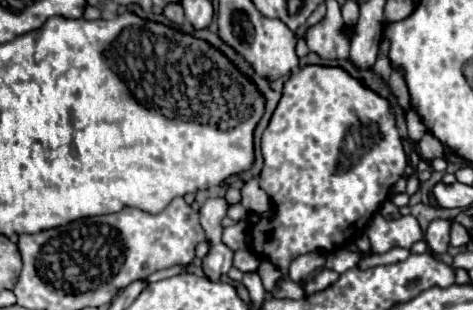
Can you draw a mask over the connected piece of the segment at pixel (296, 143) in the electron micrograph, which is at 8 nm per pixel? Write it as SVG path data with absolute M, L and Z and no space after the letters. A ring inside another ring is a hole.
M304 66L300 68L296 74L292 74L282 88L282 98L262 134L262 156L264 156L264 166L260 172L260 188L270 196L272 200L272 208L270 214L258 214L258 220L254 224L250 224L250 234L252 234L252 252L256 256L264 256L266 260L270 260L282 274L282 278L288 276L288 268L290 262L302 254L308 252L332 252L336 248L344 248L350 242L354 242L356 238L362 236L362 232L366 230L368 222L372 220L372 216L378 212L380 204L390 196L390 188L394 186L394 182L402 176L402 172L408 166L408 158L402 146L402 140L398 136L396 130L396 120L394 120L394 112L388 104L388 100L380 98L378 94L374 94L372 90L364 88L358 80L350 78L342 68L326 68L326 66Z

